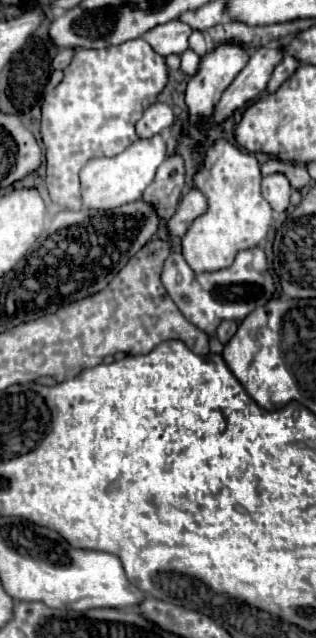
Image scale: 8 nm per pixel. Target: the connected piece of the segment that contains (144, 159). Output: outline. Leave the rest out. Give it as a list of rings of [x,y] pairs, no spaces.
[[[161,136],[149,140],[135,140],[121,154],[111,158],[93,158],[81,170],[81,198],[85,208],[91,210],[115,210],[123,204],[135,202],[141,198],[143,190],[155,178],[159,164],[165,160],[165,142]]]

